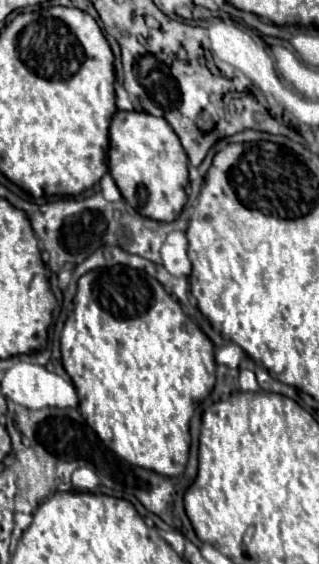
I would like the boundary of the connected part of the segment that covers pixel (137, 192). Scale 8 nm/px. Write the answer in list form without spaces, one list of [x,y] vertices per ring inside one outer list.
[[[119,110],[111,121],[109,138],[107,173],[115,180],[117,188],[121,188],[125,202],[141,216],[147,216],[147,218],[157,220],[157,222],[173,222],[181,214],[185,200],[187,200],[185,188],[189,184],[189,172],[187,172],[189,158],[187,158],[187,154],[177,138],[177,134],[167,124],[167,120],[149,116],[147,112],[123,112],[123,110]]]

